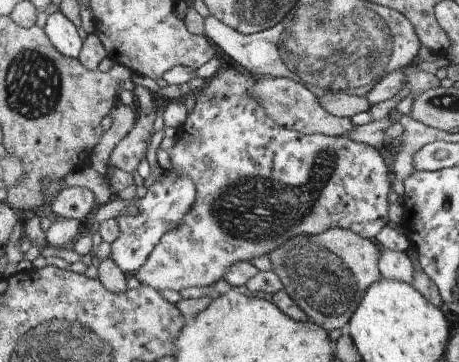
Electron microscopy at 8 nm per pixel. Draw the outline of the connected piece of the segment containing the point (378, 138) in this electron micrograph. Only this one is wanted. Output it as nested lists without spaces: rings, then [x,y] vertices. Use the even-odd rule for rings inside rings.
[[[386,116],[365,125],[355,125],[354,130],[347,136],[350,140],[354,140],[354,142],[370,145],[378,150],[382,159],[386,162],[388,171],[391,172],[394,170],[396,160],[392,153],[387,149],[385,132],[392,122],[393,120],[391,120],[389,116]]]

